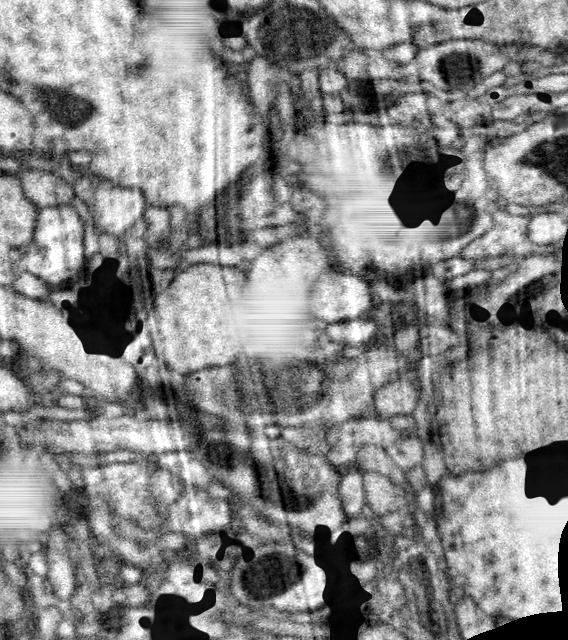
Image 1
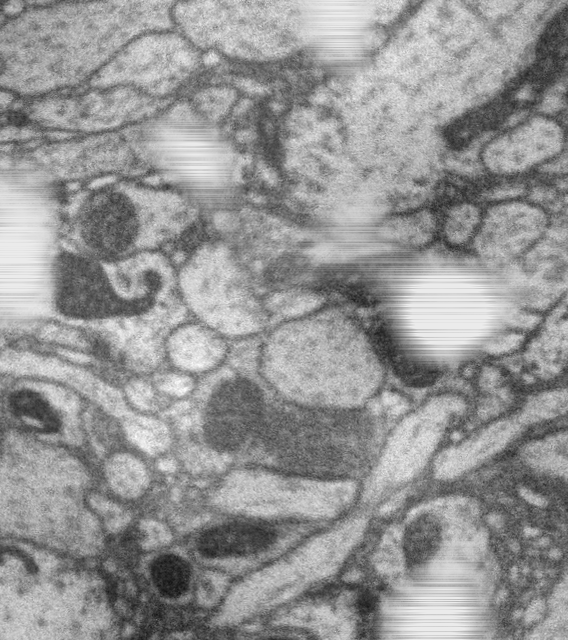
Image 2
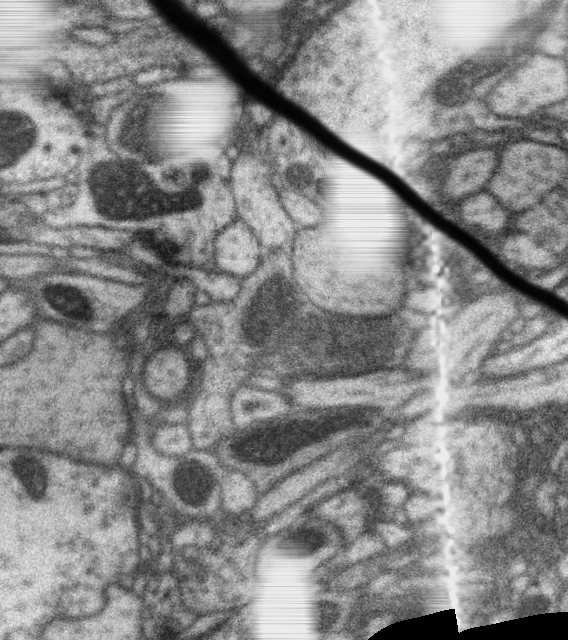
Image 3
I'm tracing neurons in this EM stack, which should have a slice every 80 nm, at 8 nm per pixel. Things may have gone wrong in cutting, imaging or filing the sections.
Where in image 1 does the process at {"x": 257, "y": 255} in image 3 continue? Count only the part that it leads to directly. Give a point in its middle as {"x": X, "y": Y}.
{"x": 341, "y": 298}

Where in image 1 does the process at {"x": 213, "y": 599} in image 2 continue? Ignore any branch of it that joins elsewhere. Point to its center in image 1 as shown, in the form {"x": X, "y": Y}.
{"x": 351, "y": 492}

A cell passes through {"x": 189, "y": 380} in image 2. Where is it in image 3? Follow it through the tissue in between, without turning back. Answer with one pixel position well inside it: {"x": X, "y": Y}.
{"x": 223, "y": 288}

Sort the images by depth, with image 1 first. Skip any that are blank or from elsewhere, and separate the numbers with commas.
1, 3, 2

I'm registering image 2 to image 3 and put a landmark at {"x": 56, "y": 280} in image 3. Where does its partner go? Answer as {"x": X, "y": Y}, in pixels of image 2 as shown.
{"x": 10, "y": 381}

